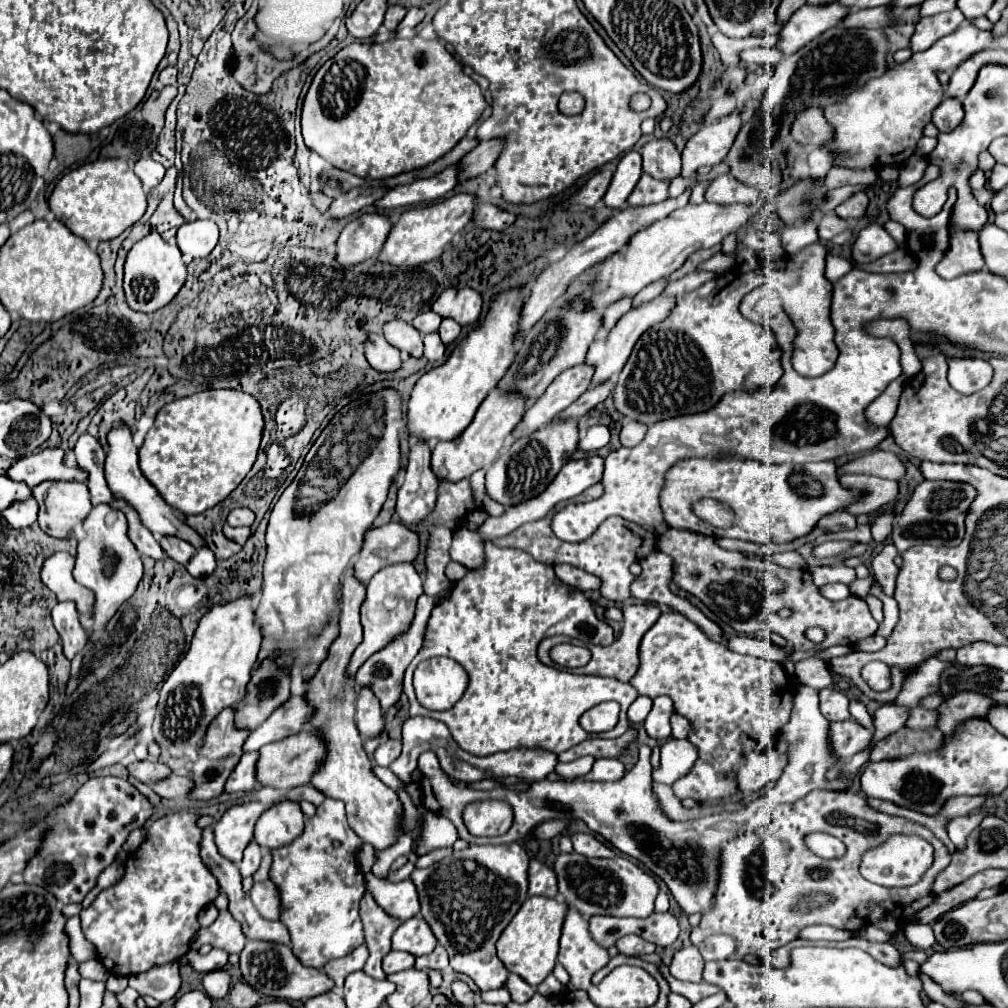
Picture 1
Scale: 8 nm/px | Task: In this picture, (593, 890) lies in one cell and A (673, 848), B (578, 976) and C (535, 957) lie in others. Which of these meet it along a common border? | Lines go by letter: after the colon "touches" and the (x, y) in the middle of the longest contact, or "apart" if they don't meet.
A: touches (644, 868)
B: touches (578, 912)
C: touches (564, 901)

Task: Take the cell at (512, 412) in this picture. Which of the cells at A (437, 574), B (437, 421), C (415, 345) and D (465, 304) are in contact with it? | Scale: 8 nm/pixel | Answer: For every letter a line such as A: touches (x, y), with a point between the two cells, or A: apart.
A: touches (453, 480)
B: touches (470, 421)
C: apart
D: apart

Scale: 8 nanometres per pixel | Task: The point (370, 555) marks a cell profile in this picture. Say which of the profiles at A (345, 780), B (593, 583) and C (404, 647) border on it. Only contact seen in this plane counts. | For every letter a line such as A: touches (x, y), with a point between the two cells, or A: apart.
A: touches (356, 575)
B: apart
C: apart

